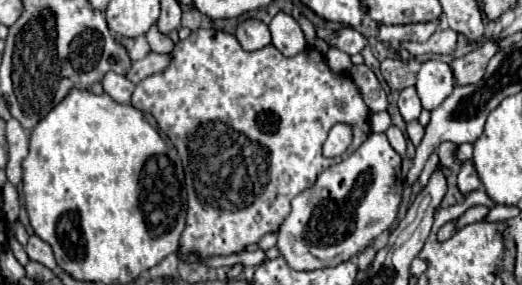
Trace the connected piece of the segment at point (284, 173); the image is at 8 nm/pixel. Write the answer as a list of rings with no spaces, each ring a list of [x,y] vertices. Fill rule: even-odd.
[[[196,29],[188,39],[178,41],[172,51],[172,63],[168,65],[168,69],[162,73],[156,73],[152,77],[146,77],[144,81],[140,81],[136,85],[136,91],[132,95],[132,105],[136,109],[142,109],[142,111],[154,115],[154,119],[158,121],[158,127],[170,137],[172,145],[178,149],[178,155],[182,157],[182,165],[184,165],[184,173],[186,173],[188,217],[186,217],[186,229],[180,237],[180,253],[198,251],[202,257],[240,253],[240,251],[244,251],[246,245],[258,243],[262,235],[276,233],[278,227],[282,225],[282,221],[286,219],[286,215],[290,213],[292,197],[310,189],[316,183],[318,175],[326,167],[330,167],[330,165],[342,161],[344,157],[348,157],[350,153],[354,153],[364,143],[366,129],[370,129],[370,123],[368,123],[370,109],[364,105],[356,83],[352,81],[352,77],[348,73],[334,73],[328,67],[326,57],[318,49],[308,47],[308,49],[304,49],[304,53],[298,53],[294,57],[284,57],[274,45],[266,45],[264,49],[258,49],[258,51],[244,51],[234,35],[230,35],[226,31],[218,31],[218,29]],[[340,121],[358,121],[358,135],[354,135],[354,143],[348,147],[348,151],[344,155],[340,155],[336,159],[328,159],[322,155],[322,145],[326,141],[328,131]]]

